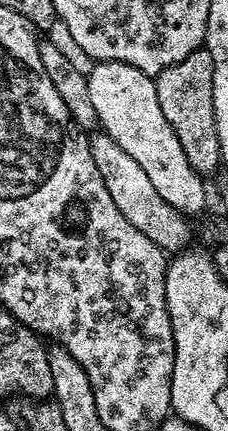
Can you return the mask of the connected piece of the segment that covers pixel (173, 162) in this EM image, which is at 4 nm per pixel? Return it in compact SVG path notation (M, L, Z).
M99 64L94 67L89 77L89 85L93 108L99 117L98 125L126 152L137 167L138 173L149 176L149 184L153 184L153 188L157 188L157 192L161 192L163 201L184 212L202 211L204 209L202 179L193 172L193 168L181 148L181 140L177 140L169 120L165 120L165 112L161 112L161 104L157 100L154 81L148 75L131 67Z

